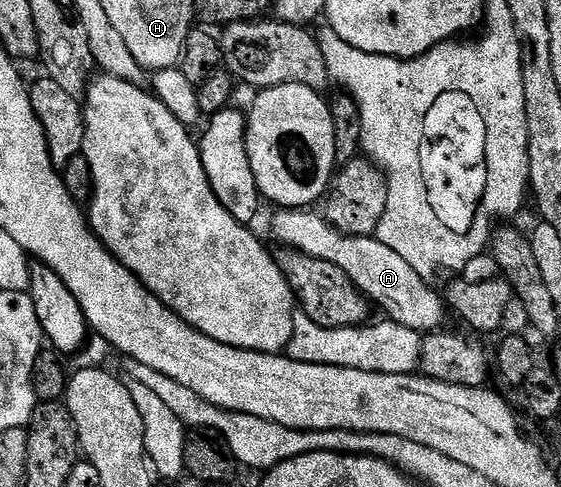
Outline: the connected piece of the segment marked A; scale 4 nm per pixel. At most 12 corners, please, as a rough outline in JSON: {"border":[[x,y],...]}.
{"border":[[278,208],[272,240],[335,263],[395,324],[440,330],[447,305],[376,236]]}

